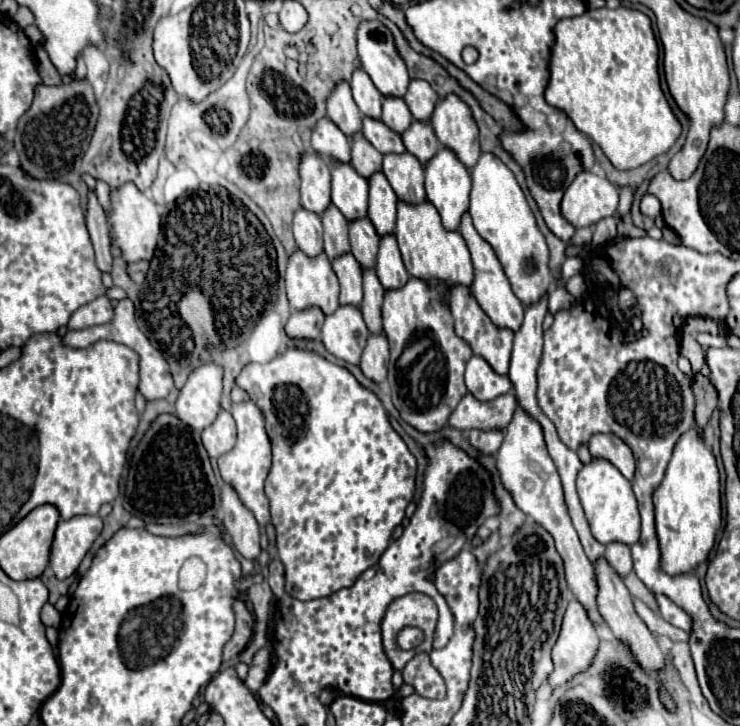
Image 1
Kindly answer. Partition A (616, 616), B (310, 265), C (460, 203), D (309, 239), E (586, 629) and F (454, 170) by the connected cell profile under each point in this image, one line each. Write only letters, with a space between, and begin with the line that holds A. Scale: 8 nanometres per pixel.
A
B
C F
D
E

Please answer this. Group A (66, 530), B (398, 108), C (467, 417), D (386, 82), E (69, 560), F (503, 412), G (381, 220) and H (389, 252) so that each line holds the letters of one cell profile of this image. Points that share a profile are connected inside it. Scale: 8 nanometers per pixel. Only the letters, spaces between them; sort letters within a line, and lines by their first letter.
A E
B
C F
D
G
H

